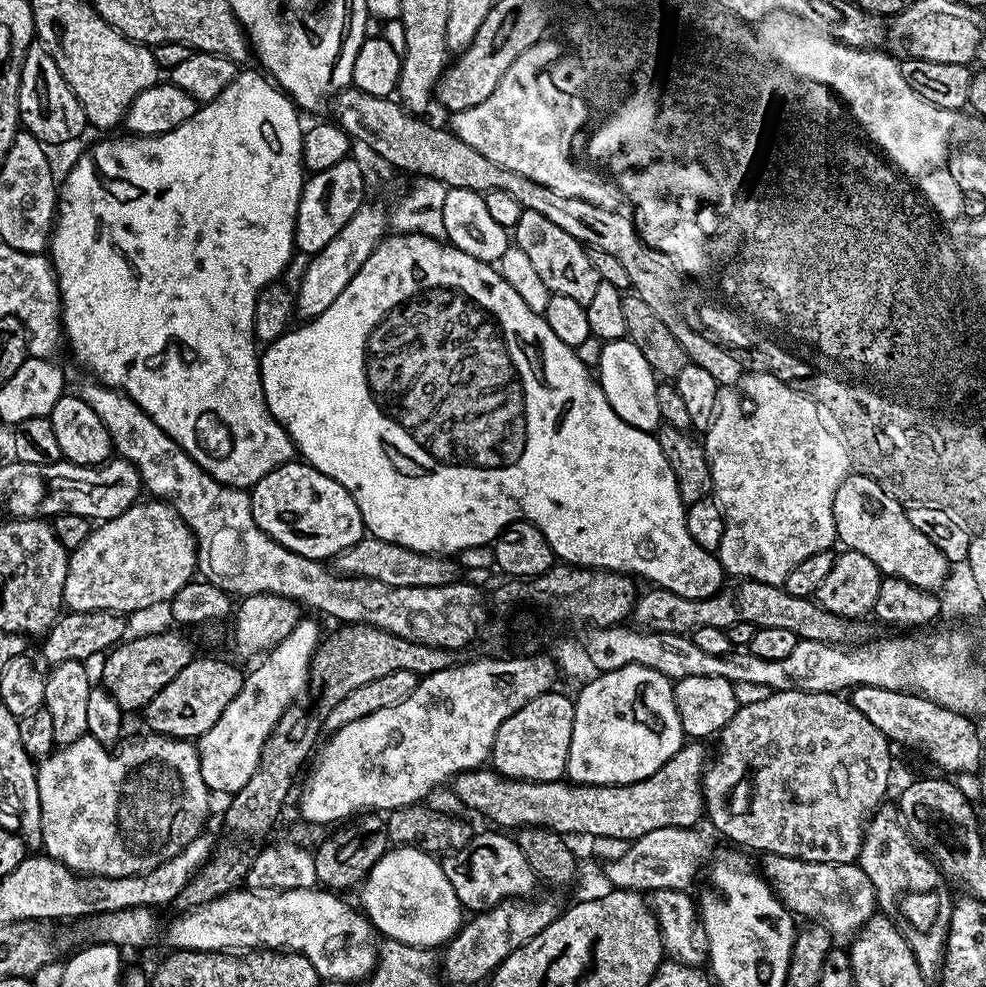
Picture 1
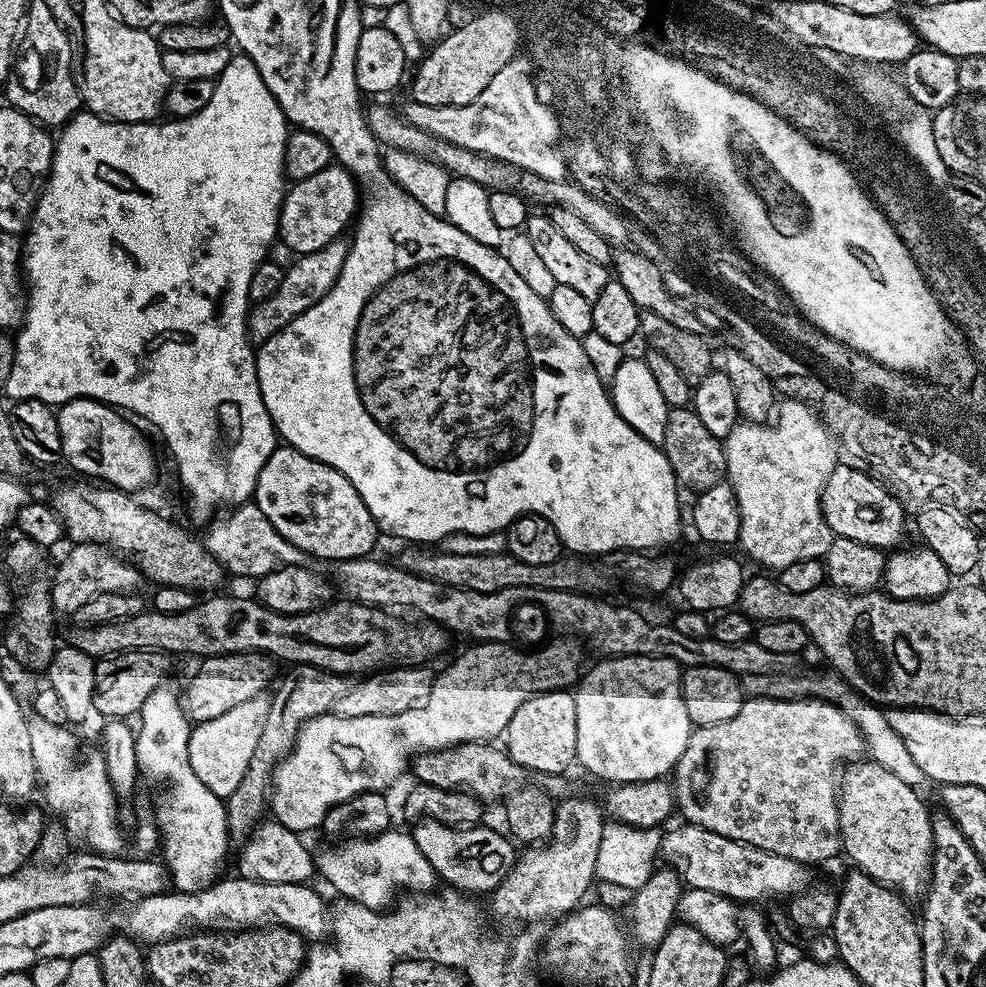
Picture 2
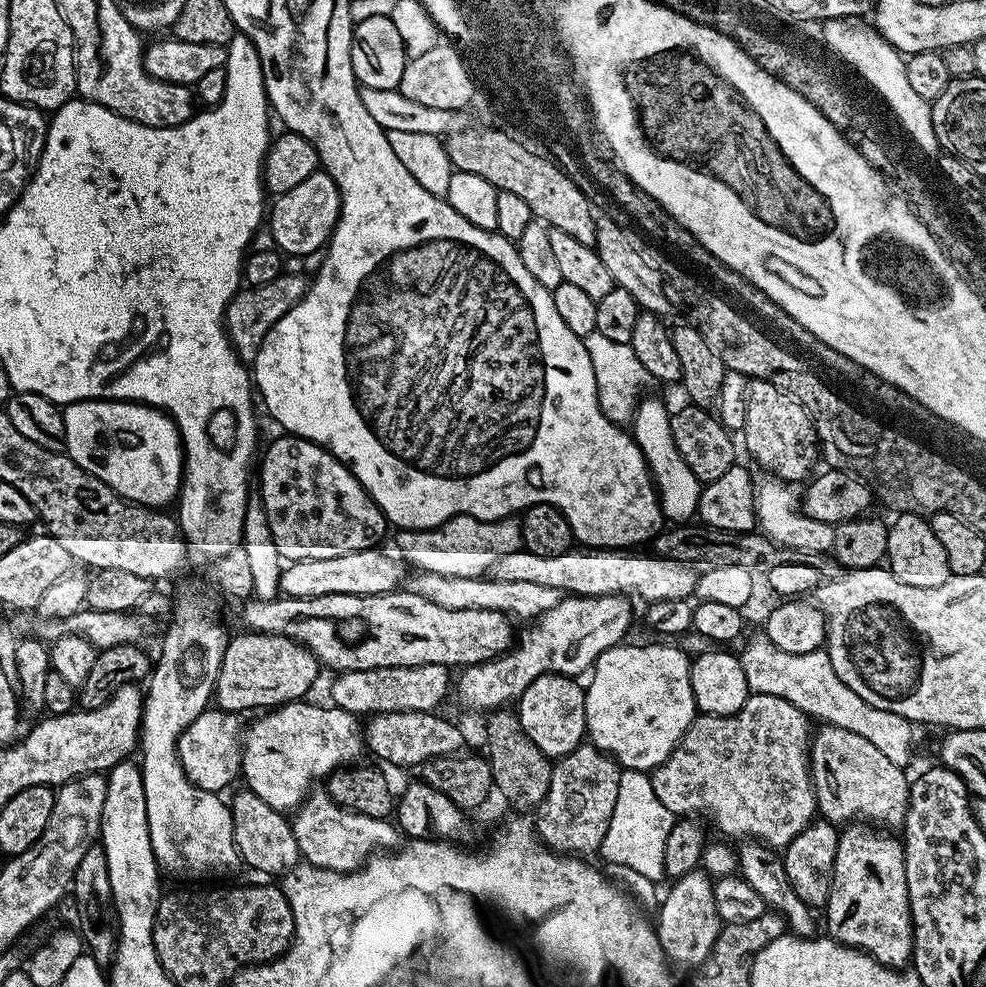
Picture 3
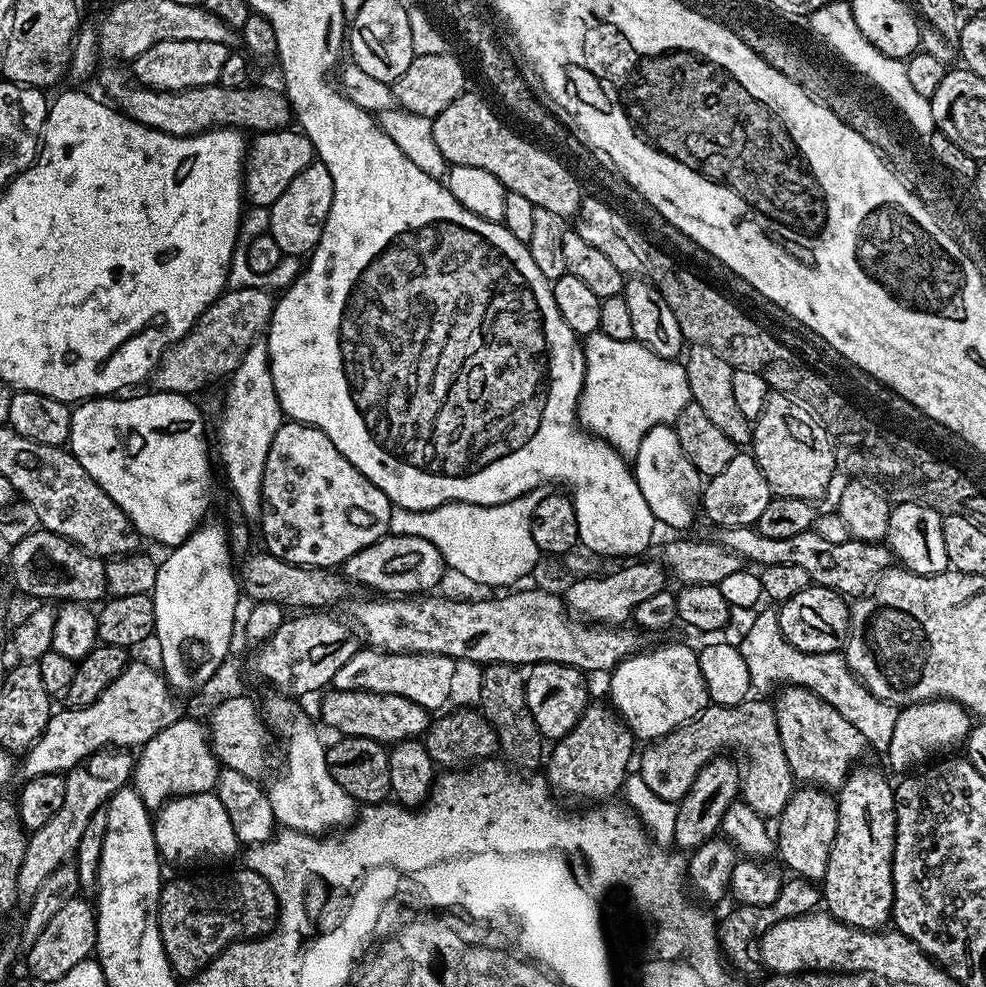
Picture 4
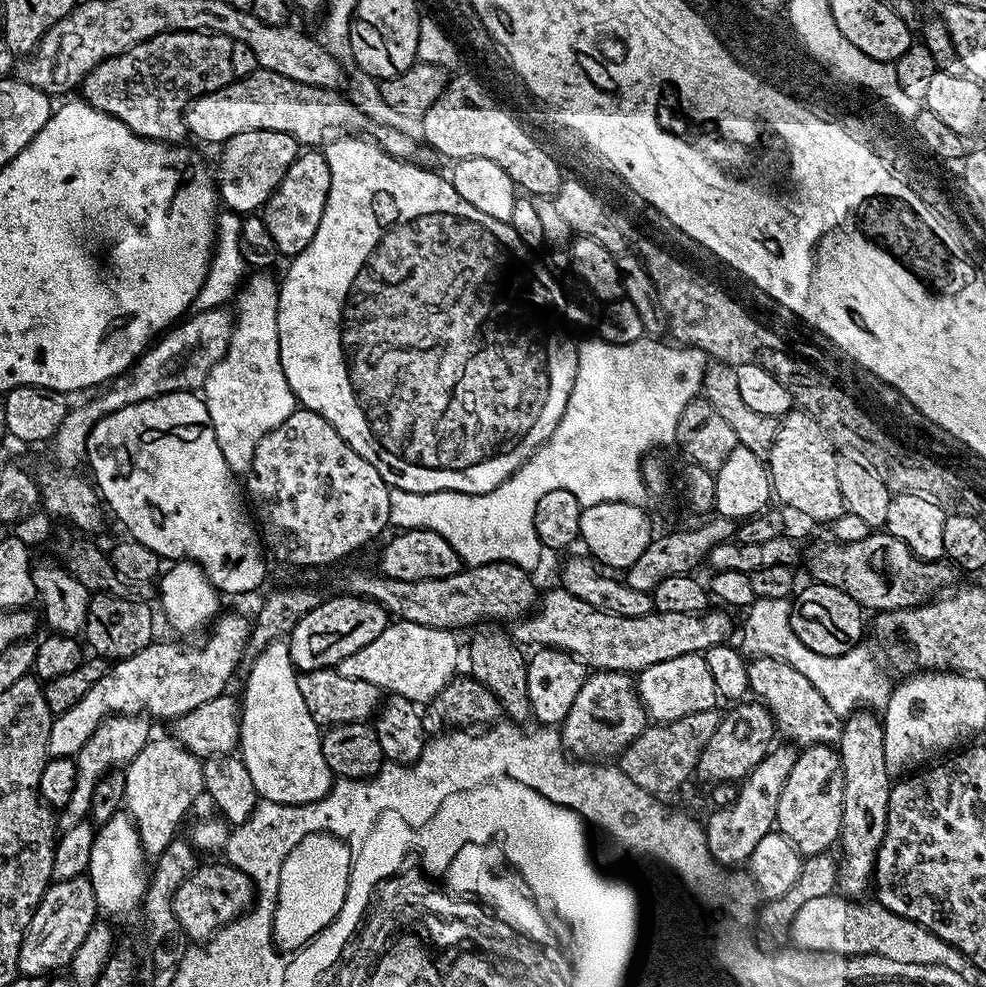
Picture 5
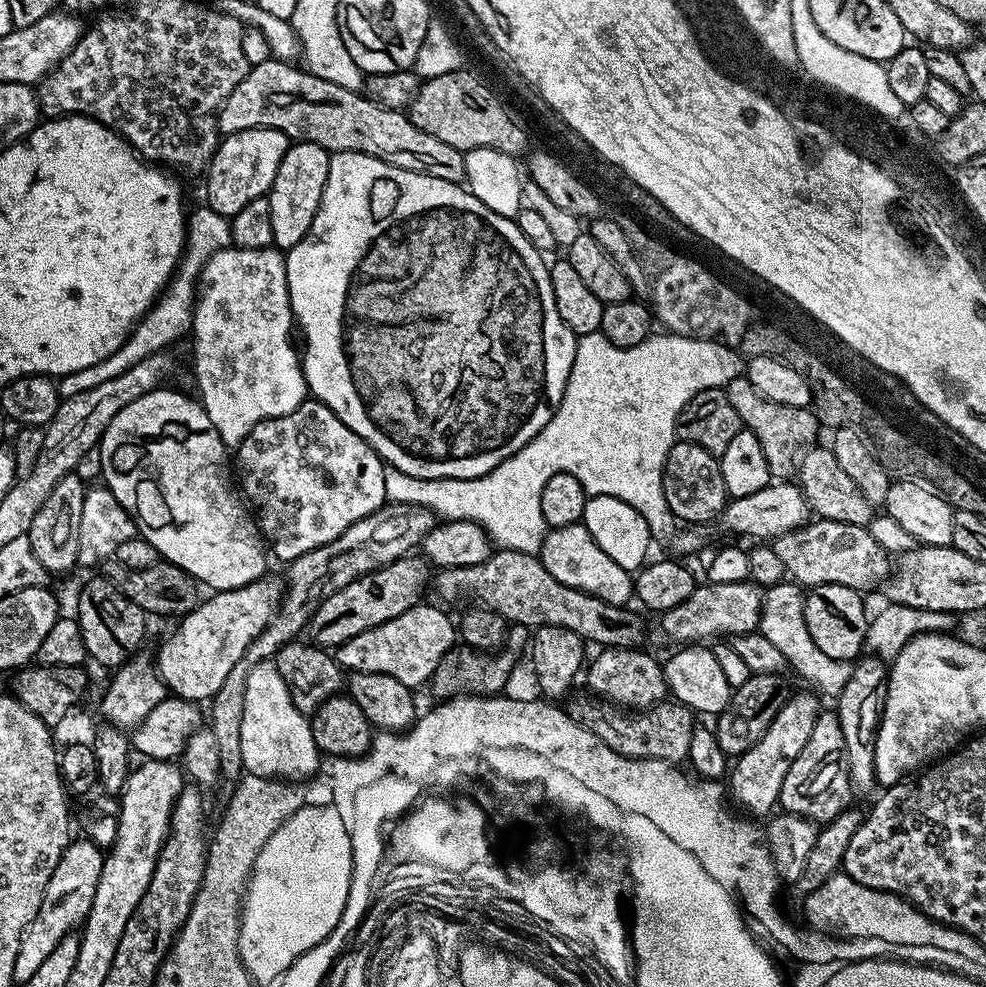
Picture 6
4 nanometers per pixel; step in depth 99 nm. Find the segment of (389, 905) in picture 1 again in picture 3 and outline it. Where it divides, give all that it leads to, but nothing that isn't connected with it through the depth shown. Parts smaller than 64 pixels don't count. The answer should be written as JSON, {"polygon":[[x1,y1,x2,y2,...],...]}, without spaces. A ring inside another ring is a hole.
{"polygon":[[309,791,304,803,295,809,290,820,300,855,309,865,330,871,356,872,364,867,365,861,373,854,395,849,401,843,401,833,391,819,379,820,351,812,349,808,339,808,327,791,316,791]]}

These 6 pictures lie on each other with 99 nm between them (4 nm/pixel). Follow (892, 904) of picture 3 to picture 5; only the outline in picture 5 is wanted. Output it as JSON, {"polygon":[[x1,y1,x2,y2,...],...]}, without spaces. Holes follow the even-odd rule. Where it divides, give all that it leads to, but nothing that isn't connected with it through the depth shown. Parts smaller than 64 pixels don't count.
{"polygon":[[857,710,843,721,838,741,840,753,840,768,844,772,844,801,842,802,842,826,838,848,844,851,840,856,838,888,843,895,849,898,863,897,863,892,869,891,874,880,876,867,876,851,886,830,888,821,888,796,892,793,893,781,886,770,886,746,884,745,884,726,881,719,870,710]]}

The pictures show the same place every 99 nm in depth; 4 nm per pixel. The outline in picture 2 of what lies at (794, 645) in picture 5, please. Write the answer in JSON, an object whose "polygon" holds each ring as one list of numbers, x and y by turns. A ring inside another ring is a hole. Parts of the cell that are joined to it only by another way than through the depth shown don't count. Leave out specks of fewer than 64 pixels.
{"polygon":[[767,672,766,674,750,674,743,677,742,683,745,697,755,698,761,696,771,700,791,700,807,694,812,698,827,700,828,703,836,705,847,716,850,723,862,734,867,755,875,764,882,766,884,770,890,770,890,774,897,775,898,778,902,778,902,782,907,784,920,786,920,783,925,783,926,778,922,774,922,769,915,764,913,756,907,752,902,738,898,738,898,734,894,734,883,707,873,704,872,701,864,699,860,693,852,691,835,674,829,674,829,676,788,675,779,672]]}

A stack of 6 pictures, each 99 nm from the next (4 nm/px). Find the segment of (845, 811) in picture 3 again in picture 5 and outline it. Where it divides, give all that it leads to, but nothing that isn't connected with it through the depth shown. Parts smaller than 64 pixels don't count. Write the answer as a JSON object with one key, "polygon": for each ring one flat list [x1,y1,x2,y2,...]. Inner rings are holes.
{"polygon":[[757,656,748,660,748,686,751,695,767,708,776,721,779,735,789,736,796,746,810,744,835,745,840,738,842,718,830,710,830,705,818,690,794,666,769,656]]}

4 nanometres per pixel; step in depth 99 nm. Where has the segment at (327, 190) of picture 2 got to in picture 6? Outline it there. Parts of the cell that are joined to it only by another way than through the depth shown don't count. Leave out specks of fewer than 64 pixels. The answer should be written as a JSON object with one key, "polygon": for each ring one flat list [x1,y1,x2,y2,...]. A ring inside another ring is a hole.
{"polygon":[[309,140,289,143,282,162,278,162,278,174,274,174,272,188,268,191,270,226,275,247,287,250,298,246,310,230,316,211,322,202,322,190,326,186,330,153]]}

